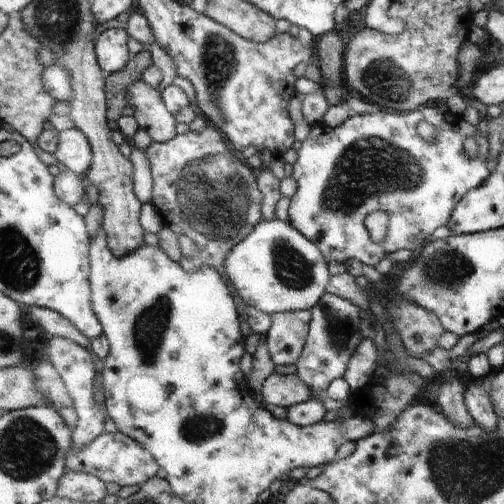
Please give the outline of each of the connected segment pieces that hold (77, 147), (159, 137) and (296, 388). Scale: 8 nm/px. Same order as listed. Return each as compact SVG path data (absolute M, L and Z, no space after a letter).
M78 127L60 132L60 137L58 160L71 171L86 176L95 157L91 140Z
M142 79L128 91L130 106L136 110L136 118L147 129L154 142L165 143L178 136L178 121L165 104L163 92Z
M274 371L264 381L261 397L264 404L268 406L287 409L295 404L307 401L312 397L312 394L308 385L300 380L297 373L281 375Z

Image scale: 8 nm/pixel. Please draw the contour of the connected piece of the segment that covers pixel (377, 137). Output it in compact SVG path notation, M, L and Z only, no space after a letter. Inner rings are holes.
M432 106L432 108L420 108L420 110L414 110L414 112L402 112L400 116L398 114L390 114L390 112L378 112L364 113L362 115L358 113L351 113L351 115L336 128L329 127L324 122L318 122L311 125L311 132L309 136L302 142L298 143L297 154L298 158L293 164L292 178L298 183L298 188L295 195L290 197L289 223L298 229L308 240L311 240L323 253L324 260L328 262L346 262L346 260L352 260L356 258L360 262L363 262L369 267L375 267L380 260L401 248L408 248L408 250L416 250L420 248L424 242L428 242L428 238L432 236L432 232L438 228L438 226L444 226L447 220L450 219L451 212L455 210L459 202L470 192L483 183L491 174L487 165L487 158L489 155L489 140L482 134L478 133L477 126L471 125L466 122L463 117L456 113L451 113L448 109L441 106ZM422 120L430 122L436 130L438 130L437 140L434 144L426 144L418 132L416 132L416 125ZM466 138L473 138L478 144L478 154L475 159L470 158L464 150L464 140ZM382 211L388 213L388 224L386 238L381 243L373 243L368 229L365 227L364 221L366 216L371 212Z

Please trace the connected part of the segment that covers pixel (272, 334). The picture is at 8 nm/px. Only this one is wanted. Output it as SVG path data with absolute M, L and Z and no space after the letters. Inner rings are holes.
M286 311L270 315L270 326L265 333L270 356L275 365L295 364L300 358L309 331L311 312Z

